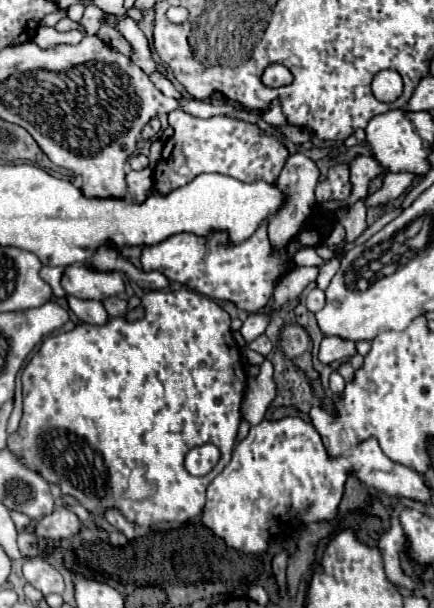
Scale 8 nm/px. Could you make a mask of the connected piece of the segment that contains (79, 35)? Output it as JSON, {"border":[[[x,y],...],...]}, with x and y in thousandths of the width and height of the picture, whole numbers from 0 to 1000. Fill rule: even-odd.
{"border":[[[94,43],[81,56],[81,72],[94,79],[118,79],[131,72],[182,72],[191,66],[191,53],[187,49],[159,49],[159,53],[136,53],[118,43]]]}

